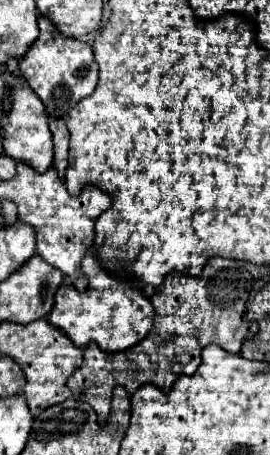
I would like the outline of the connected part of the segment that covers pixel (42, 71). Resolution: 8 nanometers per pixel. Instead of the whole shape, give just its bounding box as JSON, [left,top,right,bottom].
[20,17,98,119]

